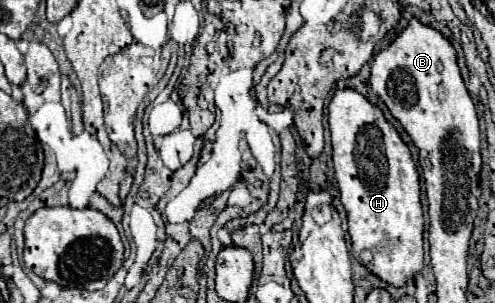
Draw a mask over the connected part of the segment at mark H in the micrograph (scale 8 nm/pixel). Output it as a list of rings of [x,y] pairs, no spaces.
[[[336,89],[328,105],[328,127],[332,135],[334,173],[340,189],[340,201],[348,215],[348,233],[352,237],[354,257],[374,275],[396,287],[404,285],[422,271],[422,233],[424,215],[420,205],[420,175],[412,159],[410,147],[398,131],[386,121],[384,113],[354,89]]]

